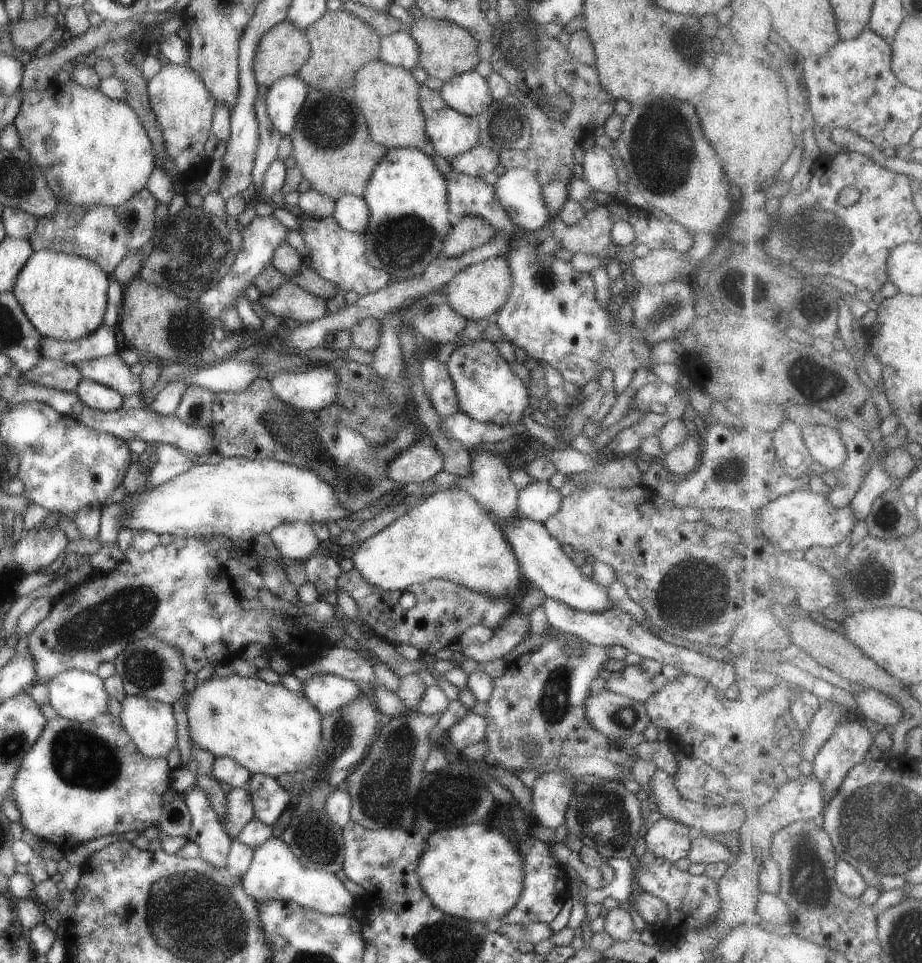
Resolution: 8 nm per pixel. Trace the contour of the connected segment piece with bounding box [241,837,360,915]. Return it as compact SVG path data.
M271 837L255 849L250 869L241 882L245 892L258 904L267 901L293 903L322 915L350 914L360 902L346 890L336 873L306 869L279 837Z

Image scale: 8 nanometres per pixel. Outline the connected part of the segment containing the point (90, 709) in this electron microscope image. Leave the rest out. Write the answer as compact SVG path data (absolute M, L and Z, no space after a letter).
M63 671L46 682L46 686L49 704L62 719L84 723L108 712L109 695L96 673Z

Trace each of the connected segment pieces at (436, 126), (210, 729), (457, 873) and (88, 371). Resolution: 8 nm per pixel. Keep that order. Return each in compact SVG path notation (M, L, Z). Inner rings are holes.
M425 84L421 86L419 102L425 115L425 130L427 138L434 146L436 157L452 159L465 154L480 144L480 130L477 118L468 117L450 109L436 90L431 90Z
M233 674L225 678L211 677L210 679L197 684L193 692L188 692L186 695L186 716L188 717L188 732L190 733L191 742L202 751L211 753L216 757L229 757L234 760L239 766L246 768L252 774L262 774L271 778L285 773L302 772L306 766L311 764L317 749L321 744L321 719L323 718L318 710L305 698L304 695L296 692L291 692L288 688L284 688L281 684L267 684L264 680L255 678L244 678L238 674Z
M490 824L452 826L425 834L426 847L416 871L421 888L444 914L494 925L522 896L524 860L513 842Z
M119 354L98 359L77 361L75 368L87 379L110 389L116 390L124 397L141 394L142 386L138 376L132 374Z

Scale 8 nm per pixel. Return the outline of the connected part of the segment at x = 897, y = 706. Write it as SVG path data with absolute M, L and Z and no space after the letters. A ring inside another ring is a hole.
M875 688L861 689L854 693L854 699L861 713L860 718L868 718L889 726L902 722L906 708L892 696Z

